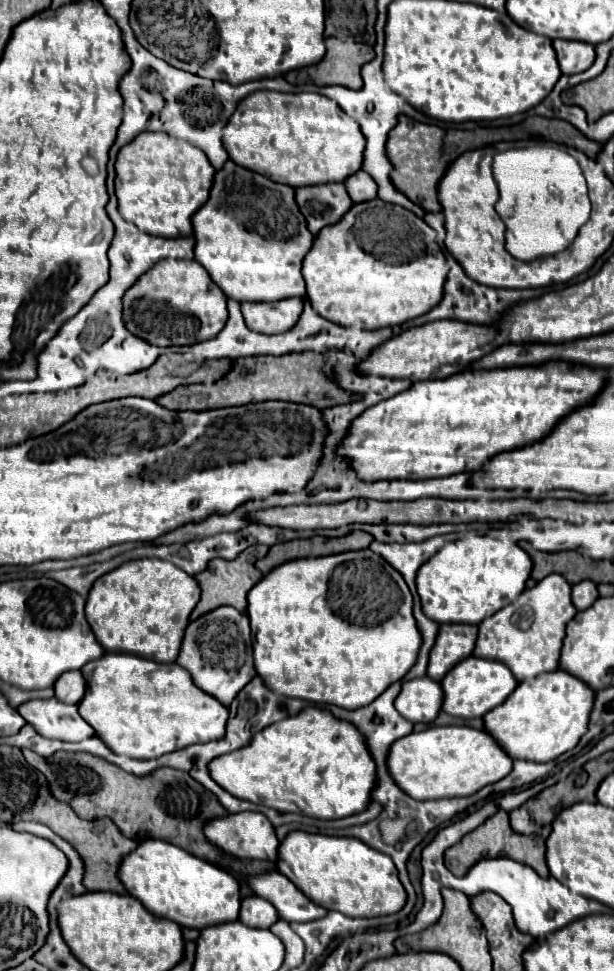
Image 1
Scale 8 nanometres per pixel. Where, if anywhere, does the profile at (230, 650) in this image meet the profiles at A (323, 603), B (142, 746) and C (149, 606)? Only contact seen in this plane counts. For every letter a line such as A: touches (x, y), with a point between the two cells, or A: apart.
A: touches (252, 643)
B: touches (200, 687)
C: touches (181, 641)

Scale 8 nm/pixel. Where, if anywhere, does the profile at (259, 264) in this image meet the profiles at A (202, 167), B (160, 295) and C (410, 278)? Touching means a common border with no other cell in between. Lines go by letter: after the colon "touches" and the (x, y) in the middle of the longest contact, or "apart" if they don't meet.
A: touches (203, 204)
B: touches (210, 277)
C: touches (301, 266)

